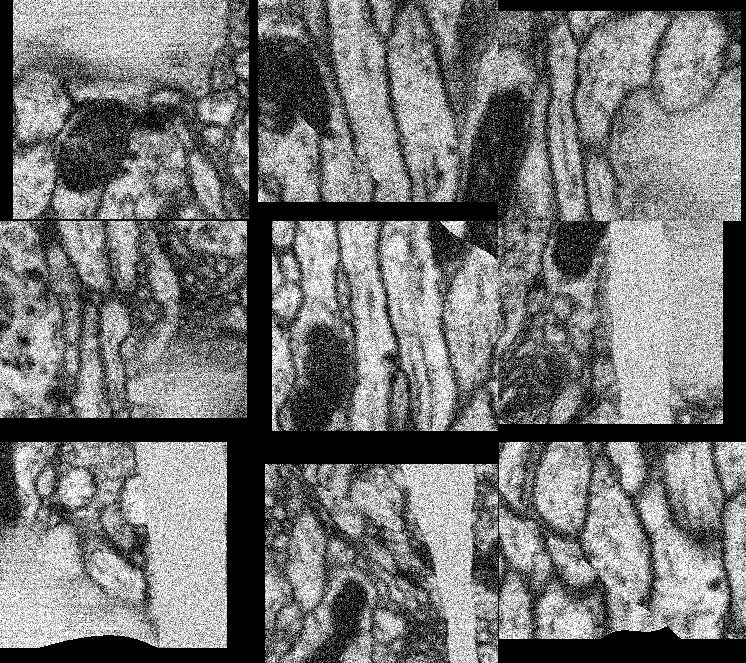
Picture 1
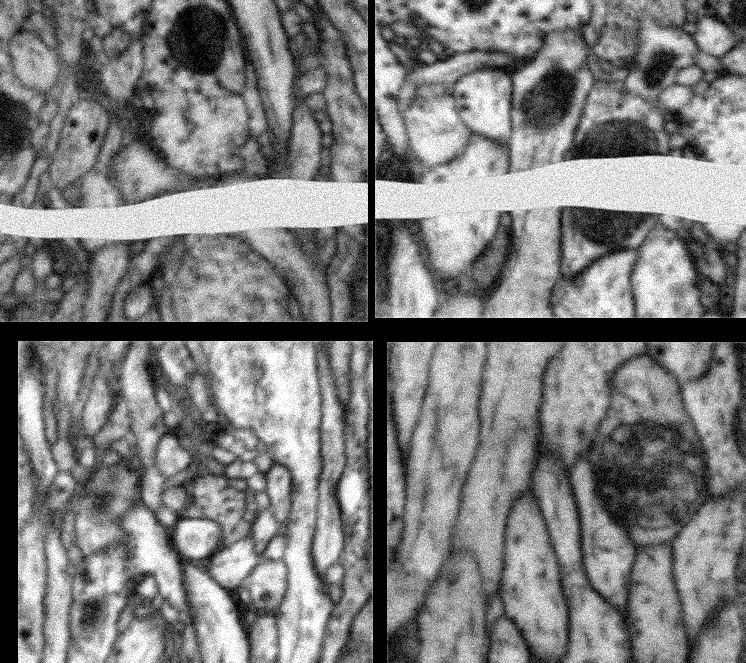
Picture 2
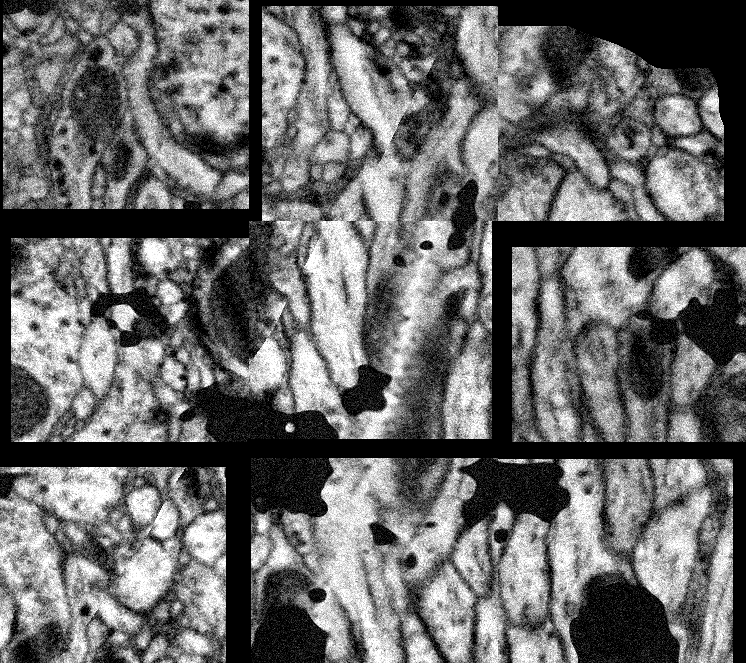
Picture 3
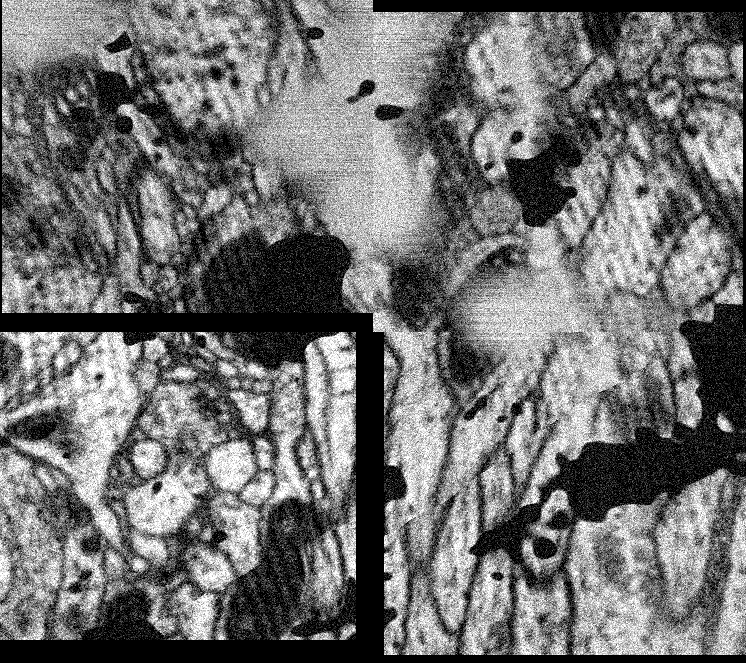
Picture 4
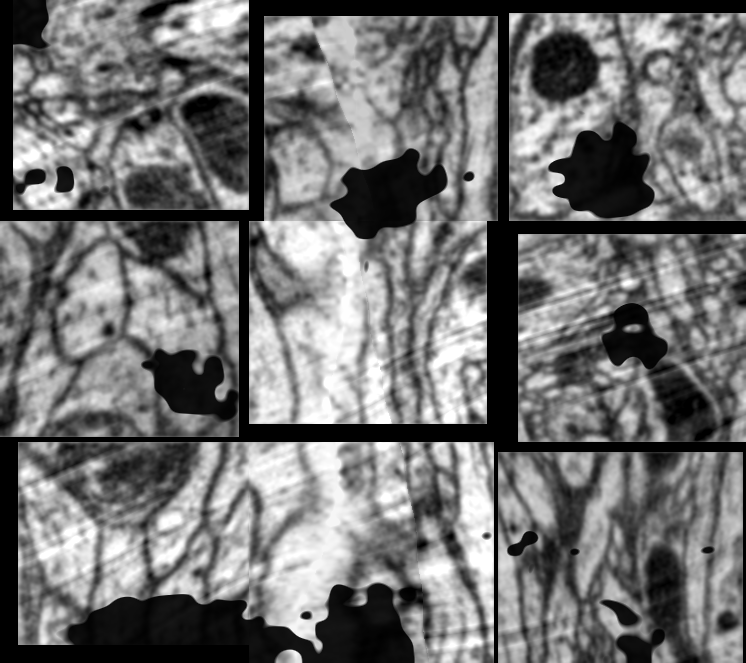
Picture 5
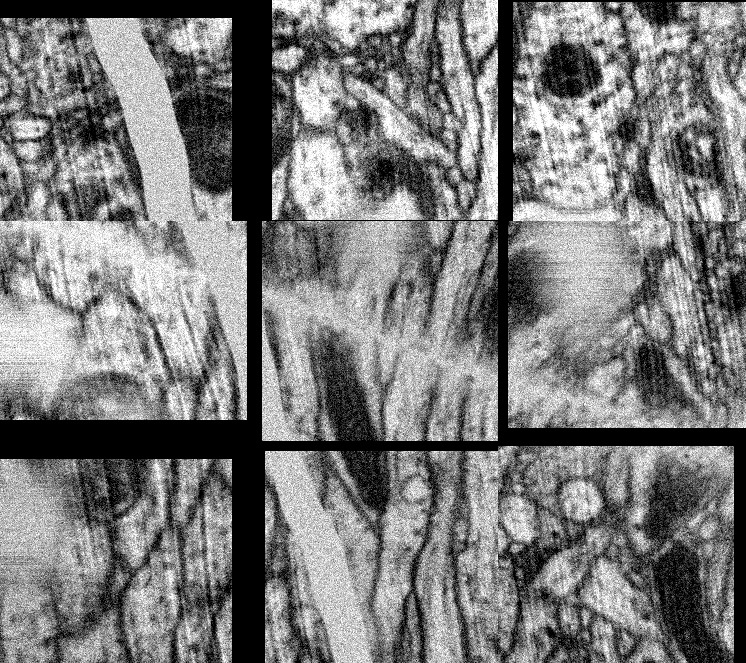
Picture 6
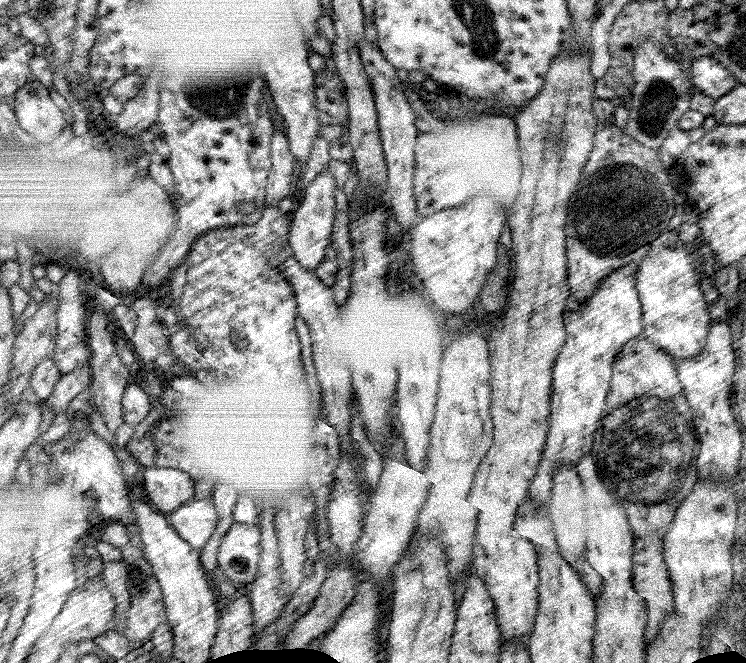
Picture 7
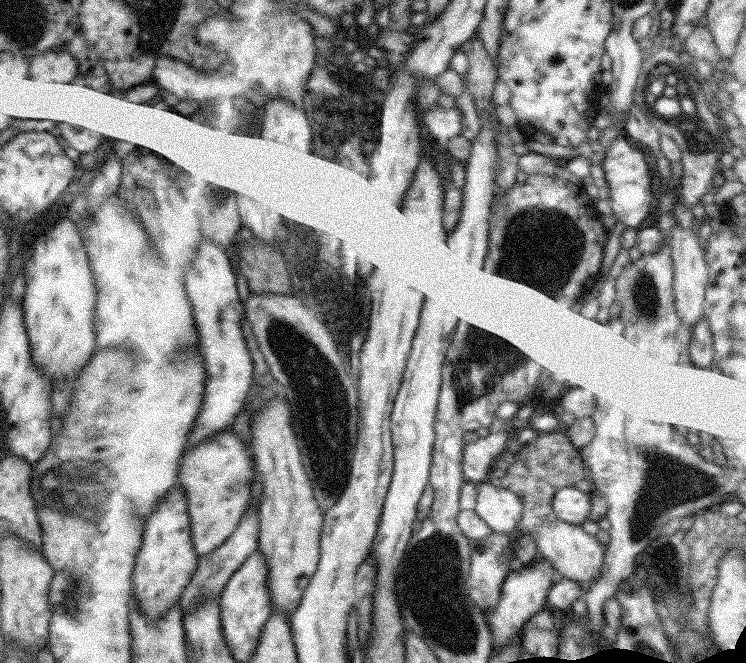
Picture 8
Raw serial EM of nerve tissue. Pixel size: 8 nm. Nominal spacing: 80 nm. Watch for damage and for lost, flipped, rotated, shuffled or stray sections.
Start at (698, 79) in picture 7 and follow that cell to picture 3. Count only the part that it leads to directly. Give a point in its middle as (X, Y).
(675, 116)

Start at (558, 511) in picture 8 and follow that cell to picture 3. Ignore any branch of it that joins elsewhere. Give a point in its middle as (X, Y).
(144, 504)

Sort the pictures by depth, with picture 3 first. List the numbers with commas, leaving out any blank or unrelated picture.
3, 4, 8, 1, 6, 5, 2, 7

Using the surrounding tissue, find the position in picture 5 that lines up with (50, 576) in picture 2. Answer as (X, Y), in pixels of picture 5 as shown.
(707, 518)

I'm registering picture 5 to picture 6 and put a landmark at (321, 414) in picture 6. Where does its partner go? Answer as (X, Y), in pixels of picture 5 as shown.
(298, 406)

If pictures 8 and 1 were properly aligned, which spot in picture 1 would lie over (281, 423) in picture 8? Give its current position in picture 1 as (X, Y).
(520, 217)

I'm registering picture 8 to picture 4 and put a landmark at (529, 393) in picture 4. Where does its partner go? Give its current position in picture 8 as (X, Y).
(260, 486)

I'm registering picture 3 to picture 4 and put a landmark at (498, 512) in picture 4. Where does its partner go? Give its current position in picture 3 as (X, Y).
(491, 598)

